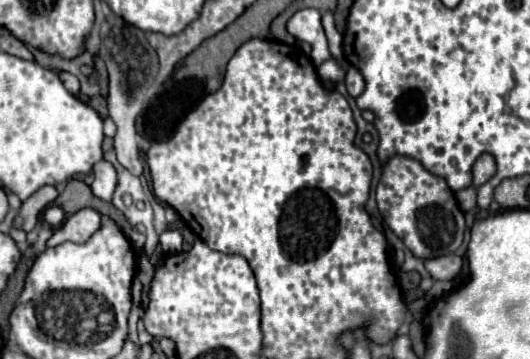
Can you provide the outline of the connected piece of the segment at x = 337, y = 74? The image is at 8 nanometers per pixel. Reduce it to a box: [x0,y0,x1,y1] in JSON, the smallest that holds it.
[318,60,346,82]

